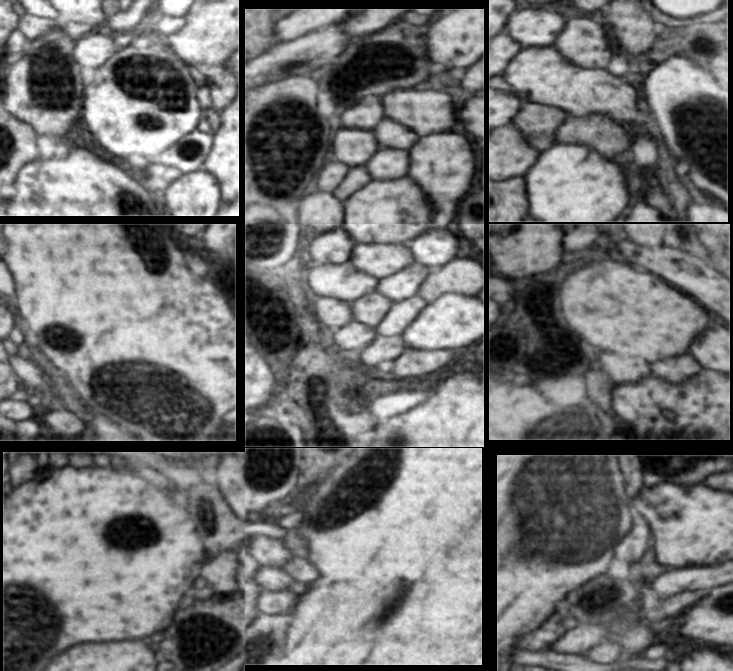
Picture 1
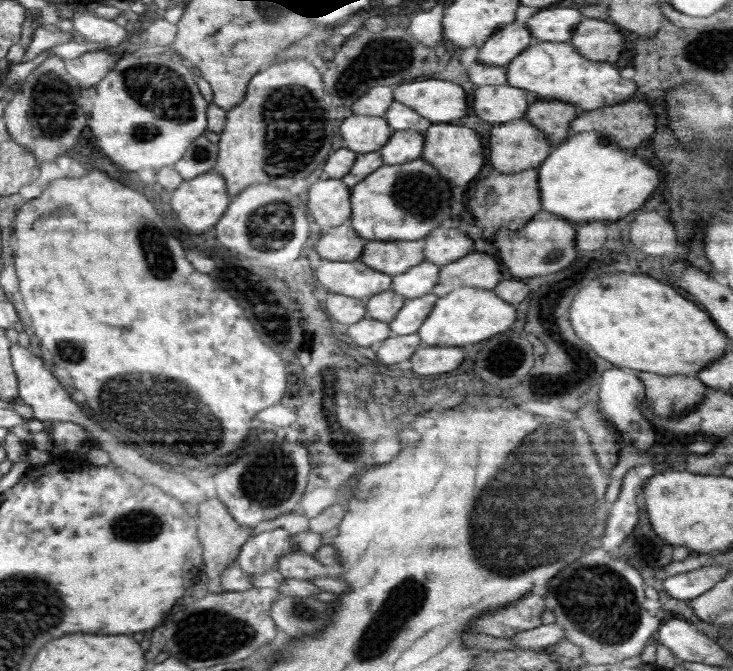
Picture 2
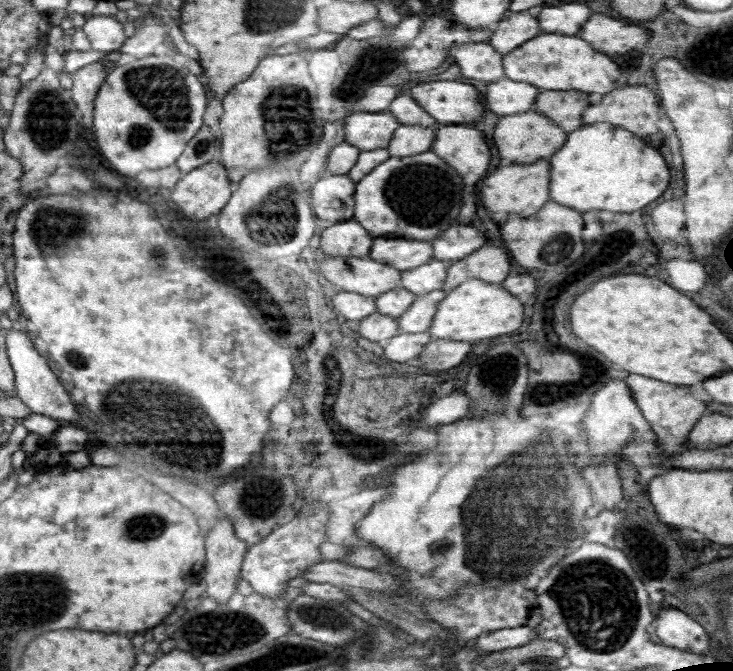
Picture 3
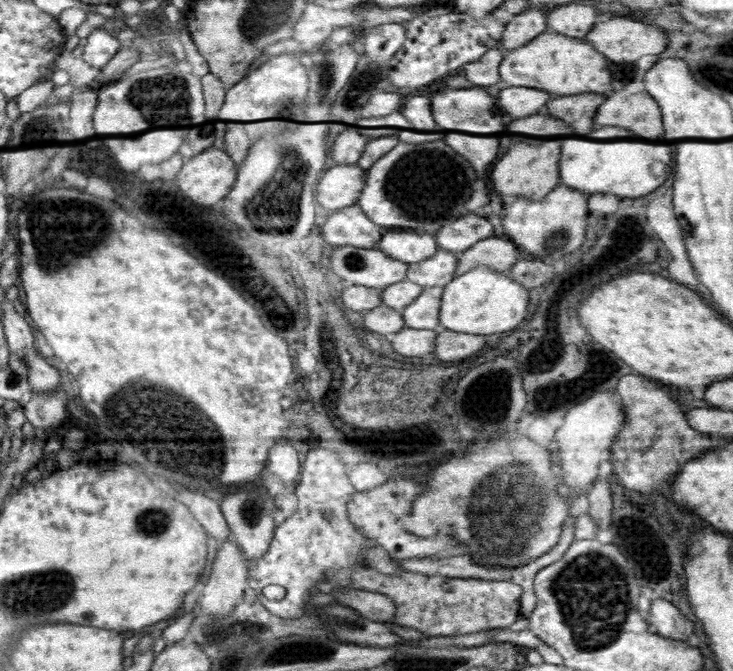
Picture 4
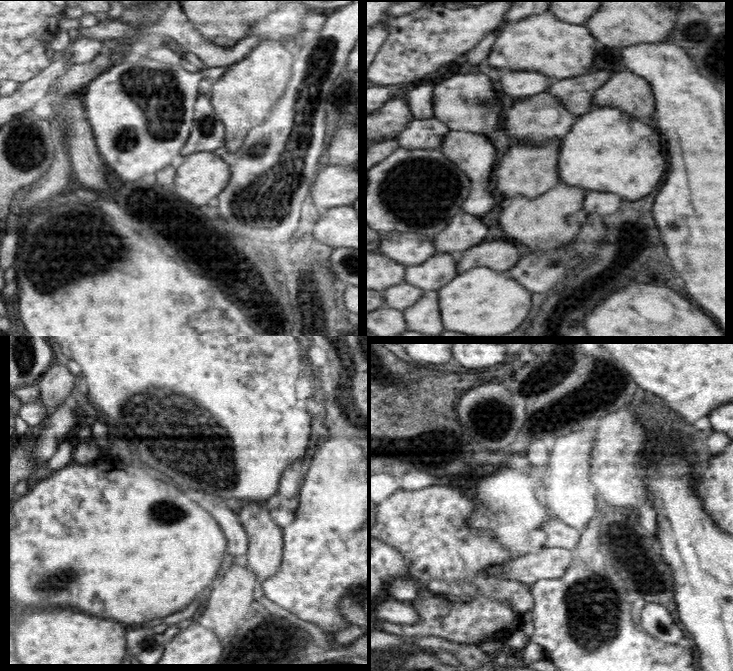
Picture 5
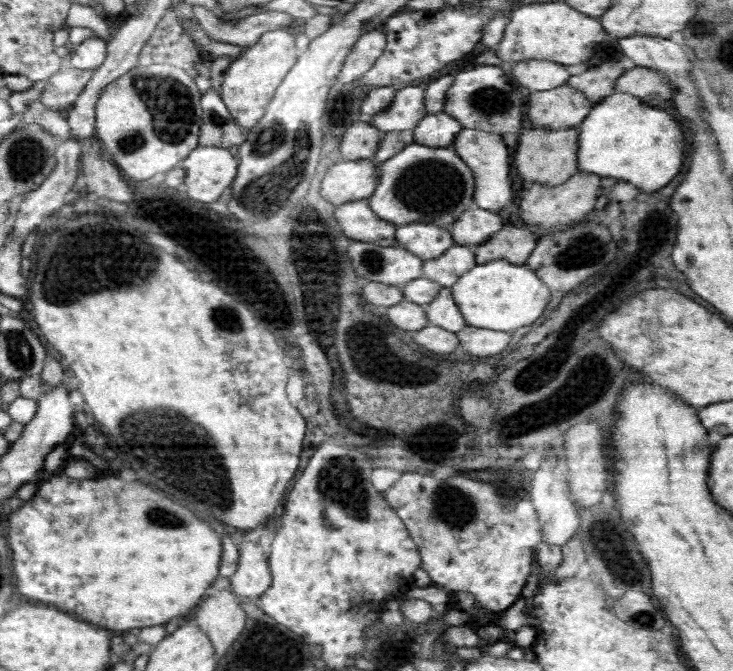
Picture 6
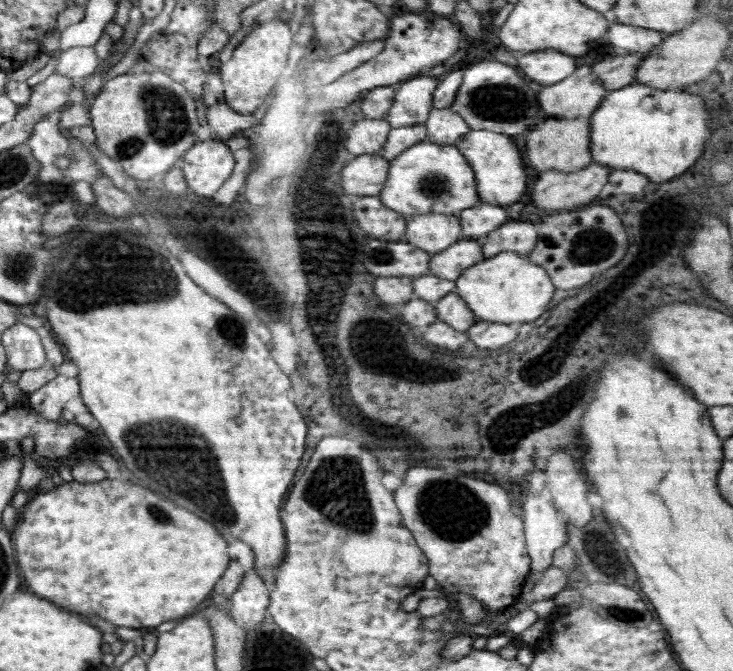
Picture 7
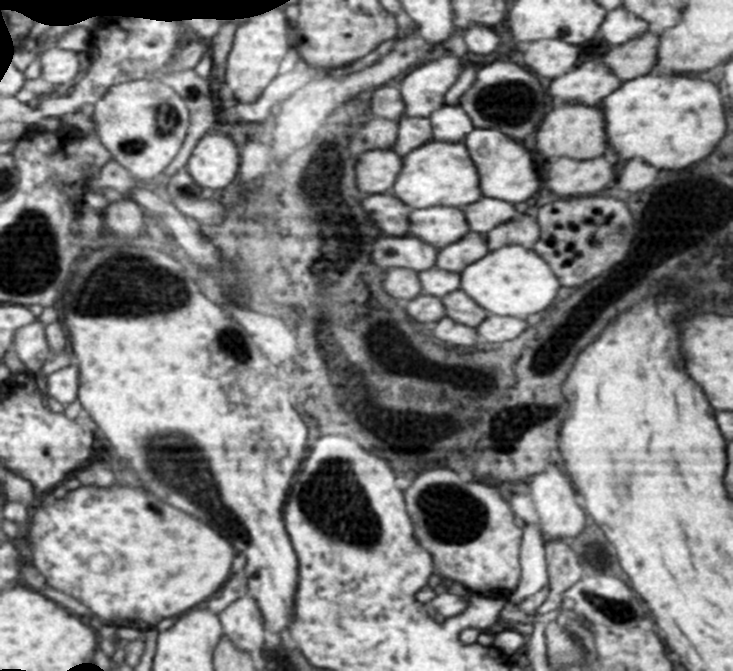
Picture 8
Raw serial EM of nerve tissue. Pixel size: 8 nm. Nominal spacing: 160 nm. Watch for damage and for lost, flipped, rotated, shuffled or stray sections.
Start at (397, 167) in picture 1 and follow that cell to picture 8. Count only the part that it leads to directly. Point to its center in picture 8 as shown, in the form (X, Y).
(450, 124)

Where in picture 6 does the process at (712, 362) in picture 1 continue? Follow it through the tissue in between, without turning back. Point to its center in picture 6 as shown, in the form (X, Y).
(727, 418)

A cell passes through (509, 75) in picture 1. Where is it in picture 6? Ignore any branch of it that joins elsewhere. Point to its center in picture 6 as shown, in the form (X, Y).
(552, 30)

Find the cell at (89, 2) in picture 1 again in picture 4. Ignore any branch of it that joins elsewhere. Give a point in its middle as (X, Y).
(99, 49)

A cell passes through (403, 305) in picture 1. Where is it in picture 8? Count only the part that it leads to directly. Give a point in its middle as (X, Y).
(459, 307)

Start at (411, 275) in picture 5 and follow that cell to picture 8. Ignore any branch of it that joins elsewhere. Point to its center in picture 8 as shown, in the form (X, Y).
(457, 257)

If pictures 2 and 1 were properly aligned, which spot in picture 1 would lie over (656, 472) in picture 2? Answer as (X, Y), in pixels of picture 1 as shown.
(664, 480)

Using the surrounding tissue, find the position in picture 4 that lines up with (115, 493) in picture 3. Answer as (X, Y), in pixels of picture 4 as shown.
(115, 490)

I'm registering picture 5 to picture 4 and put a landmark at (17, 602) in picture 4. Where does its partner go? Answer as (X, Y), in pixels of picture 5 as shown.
(26, 595)

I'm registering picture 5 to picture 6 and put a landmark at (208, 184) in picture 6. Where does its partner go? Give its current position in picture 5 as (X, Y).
(199, 184)

